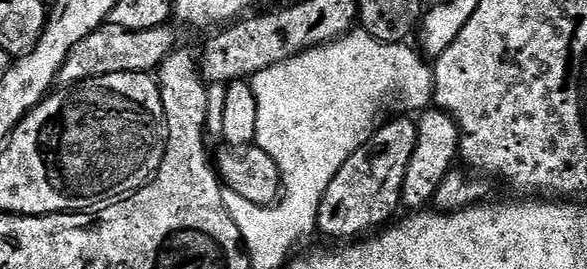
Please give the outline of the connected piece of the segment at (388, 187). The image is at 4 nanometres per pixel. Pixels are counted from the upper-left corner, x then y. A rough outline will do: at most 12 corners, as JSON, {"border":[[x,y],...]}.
{"border":[[391,119],[329,181],[317,231],[355,241],[392,222],[417,143]]}

